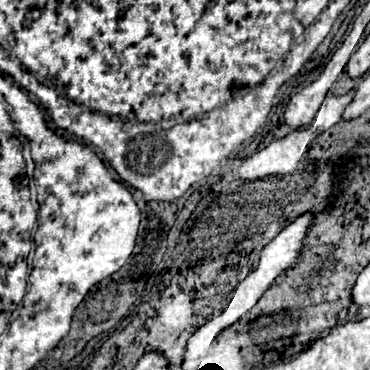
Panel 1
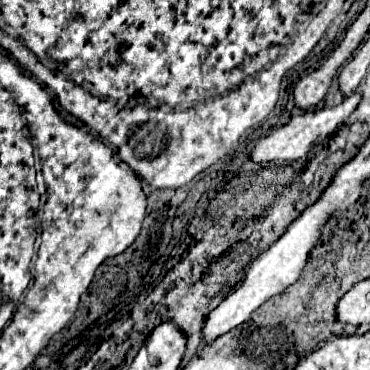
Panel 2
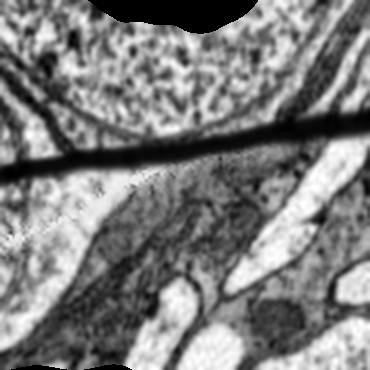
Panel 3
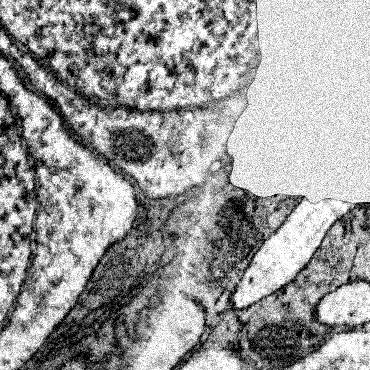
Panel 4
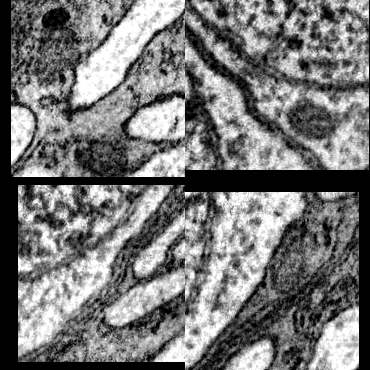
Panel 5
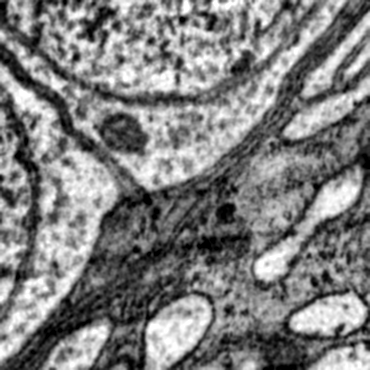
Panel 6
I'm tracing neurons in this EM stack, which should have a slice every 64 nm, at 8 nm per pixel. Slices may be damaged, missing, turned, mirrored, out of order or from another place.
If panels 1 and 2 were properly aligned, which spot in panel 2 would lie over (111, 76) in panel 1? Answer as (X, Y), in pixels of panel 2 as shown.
(118, 61)

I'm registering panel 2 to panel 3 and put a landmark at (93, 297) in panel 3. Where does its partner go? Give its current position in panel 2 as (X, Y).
(88, 327)

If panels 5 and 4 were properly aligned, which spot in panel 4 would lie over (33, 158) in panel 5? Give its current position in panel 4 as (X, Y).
(209, 345)

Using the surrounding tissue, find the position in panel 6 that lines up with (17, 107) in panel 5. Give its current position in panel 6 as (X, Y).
(191, 300)

